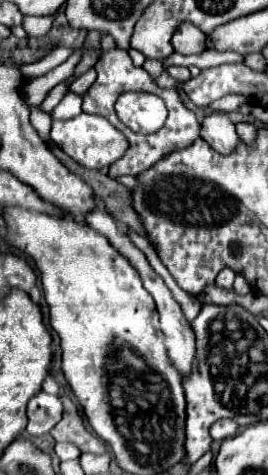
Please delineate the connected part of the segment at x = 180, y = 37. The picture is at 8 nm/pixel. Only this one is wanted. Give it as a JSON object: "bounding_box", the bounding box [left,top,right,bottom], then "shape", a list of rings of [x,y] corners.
{"bounding_box":[172,23,206,55],"shape":[[[182,23],[176,27],[176,31],[172,35],[172,45],[174,45],[176,53],[184,53],[184,55],[202,53],[206,49],[204,47],[204,33],[190,23]]]}

